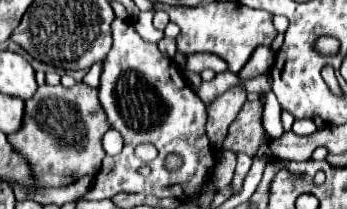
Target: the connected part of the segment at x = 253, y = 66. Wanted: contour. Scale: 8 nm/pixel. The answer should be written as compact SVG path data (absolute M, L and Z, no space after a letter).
M260 45L260 47L252 53L250 61L244 65L244 69L242 69L238 75L240 75L240 79L252 79L252 77L264 75L264 73L270 71L272 63L274 63L272 49L266 47L266 45Z

